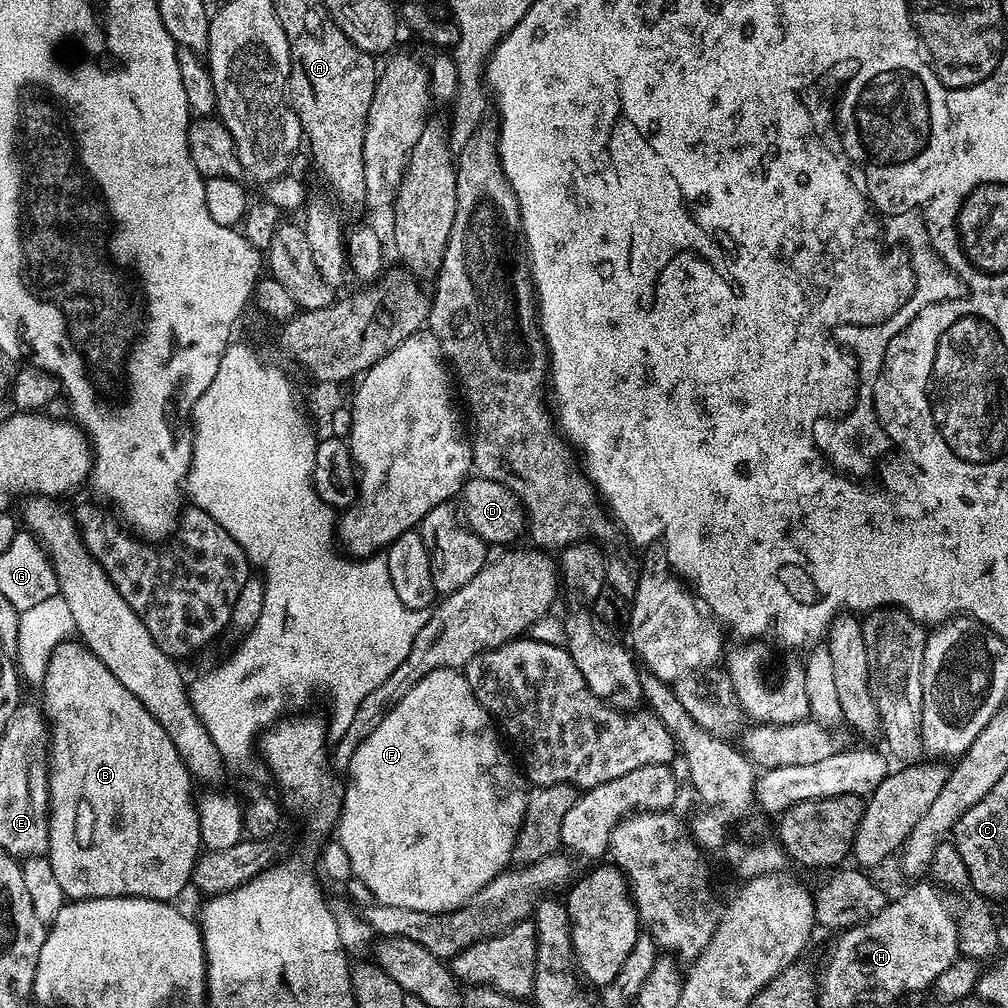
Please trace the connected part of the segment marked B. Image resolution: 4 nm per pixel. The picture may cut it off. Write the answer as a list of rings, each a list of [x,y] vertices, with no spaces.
[[[65,642],[65,643],[62,643],[62,644],[60,644],[60,645],[58,645],[58,646],[57,646],[57,647],[56,647],[56,648],[55,648],[55,649],[54,649],[54,650],[53,650],[53,651],[52,651],[52,657],[50,657],[50,659],[48,659],[48,669],[47,669],[47,670],[46,670],[46,674],[45,674],[45,675],[44,675],[44,683],[43,683],[43,685],[42,685],[42,691],[44,691],[44,700],[43,700],[43,699],[42,699],[42,711],[43,711],[43,713],[44,713],[44,715],[45,715],[45,717],[46,717],[46,719],[47,719],[47,721],[48,721],[48,726],[49,726],[49,729],[50,729],[50,743],[49,743],[49,745],[48,745],[48,754],[47,754],[47,757],[46,757],[46,759],[47,759],[47,761],[48,761],[48,851],[47,851],[47,853],[46,853],[46,859],[48,859],[48,861],[49,861],[49,862],[50,862],[50,866],[51,866],[51,867],[52,867],[52,869],[53,869],[53,870],[54,870],[54,878],[58,878],[58,886],[62,886],[62,890],[63,890],[63,891],[64,891],[64,895],[65,895],[65,897],[67,897],[67,899],[68,899],[68,900],[69,900],[69,901],[74,901],[74,900],[93,900],[93,899],[94,899],[94,898],[118,898],[118,897],[119,897],[119,896],[137,896],[137,897],[138,897],[138,898],[146,898],[146,899],[147,899],[147,900],[159,900],[159,901],[161,901],[161,902],[172,902],[172,901],[175,901],[175,900],[172,900],[172,899],[174,899],[174,898],[175,898],[175,896],[176,896],[176,895],[178,895],[178,894],[179,894],[179,892],[180,892],[180,891],[182,891],[182,890],[183,890],[183,888],[184,888],[184,887],[186,887],[186,886],[187,886],[187,887],[189,887],[189,884],[190,884],[190,881],[191,881],[191,878],[192,878],[192,871],[193,871],[193,870],[194,870],[194,866],[195,866],[195,865],[196,865],[196,862],[197,862],[197,860],[199,860],[199,859],[200,859],[200,857],[201,857],[201,855],[202,855],[202,845],[201,845],[201,842],[200,842],[200,809],[199,809],[199,807],[198,807],[198,800],[197,800],[197,797],[196,797],[196,796],[195,796],[195,795],[194,795],[194,796],[193,796],[193,797],[192,797],[192,784],[193,784],[193,785],[194,785],[194,777],[192,777],[192,775],[191,775],[191,774],[189,774],[189,773],[188,773],[188,767],[186,767],[186,765],[184,765],[184,764],[183,764],[183,762],[181,762],[181,761],[180,761],[180,755],[179,755],[179,754],[178,754],[178,750],[177,750],[177,749],[176,749],[176,747],[175,747],[175,746],[174,746],[174,742],[170,742],[170,734],[166,734],[166,730],[162,730],[162,726],[161,726],[161,725],[160,725],[160,724],[159,724],[159,723],[158,723],[158,722],[157,722],[157,721],[156,721],[156,719],[155,719],[155,718],[153,718],[153,716],[152,716],[152,715],[151,715],[151,714],[150,714],[150,710],[146,710],[146,706],[142,706],[142,702],[141,702],[141,701],[140,701],[140,700],[139,700],[139,699],[138,699],[138,698],[134,698],[134,694],[133,694],[133,693],[132,693],[132,692],[131,692],[131,691],[130,691],[130,690],[126,690],[126,686],[122,686],[122,682],[118,682],[118,678],[117,678],[117,677],[116,677],[116,676],[115,676],[115,675],[114,675],[114,674],[110,674],[110,670],[109,670],[109,669],[108,669],[108,667],[107,667],[107,666],[105,666],[105,665],[104,665],[104,664],[103,664],[103,663],[102,663],[102,662],[101,662],[101,661],[100,661],[100,660],[99,660],[99,658],[98,658],[98,657],[97,657],[97,656],[95,656],[95,655],[94,655],[94,654],[93,654],[93,653],[92,653],[92,651],[90,651],[90,650],[89,650],[89,648],[86,648],[86,647],[84,647],[84,645],[83,645],[83,644],[82,644],[82,643],[80,643],[80,642],[75,642],[75,644],[72,644],[72,643],[73,643],[73,642]]]

